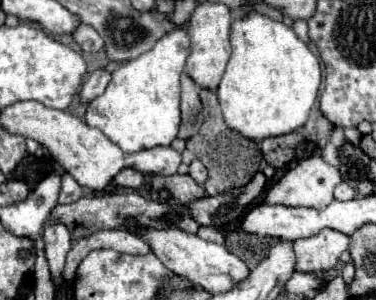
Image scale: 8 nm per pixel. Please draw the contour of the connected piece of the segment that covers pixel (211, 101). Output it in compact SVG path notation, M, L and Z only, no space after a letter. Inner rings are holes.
M203 88L201 90L201 102L203 102L203 116L205 116L205 122L201 124L201 130L199 130L199 136L195 138L189 138L187 140L187 148L205 164L205 168L209 170L209 178L207 182L203 184L205 186L205 192L209 196L215 196L215 194L221 194L221 192L227 192L231 188L239 188L239 186L245 186L253 176L255 172L259 172L259 166L263 162L263 156L261 156L261 150L257 146L257 142L241 136L239 132L231 130L223 116L221 116L221 108L219 108L219 102L217 102L217 94L213 90L207 90Z

